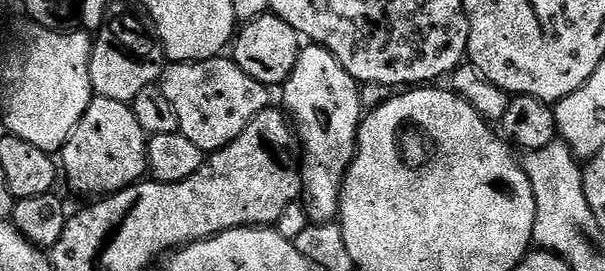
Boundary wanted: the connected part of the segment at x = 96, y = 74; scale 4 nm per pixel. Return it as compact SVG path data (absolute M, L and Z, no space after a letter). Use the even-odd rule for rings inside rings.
M109 19L95 33L90 58L90 82L95 95L130 102L142 90L153 87L164 74L166 57L155 35L144 33L136 20Z

